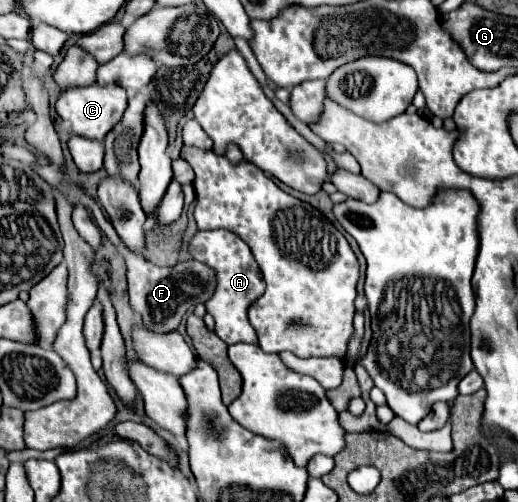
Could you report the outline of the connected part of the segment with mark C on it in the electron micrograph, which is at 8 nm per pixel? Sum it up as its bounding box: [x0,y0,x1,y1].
[55,84,127,140]

